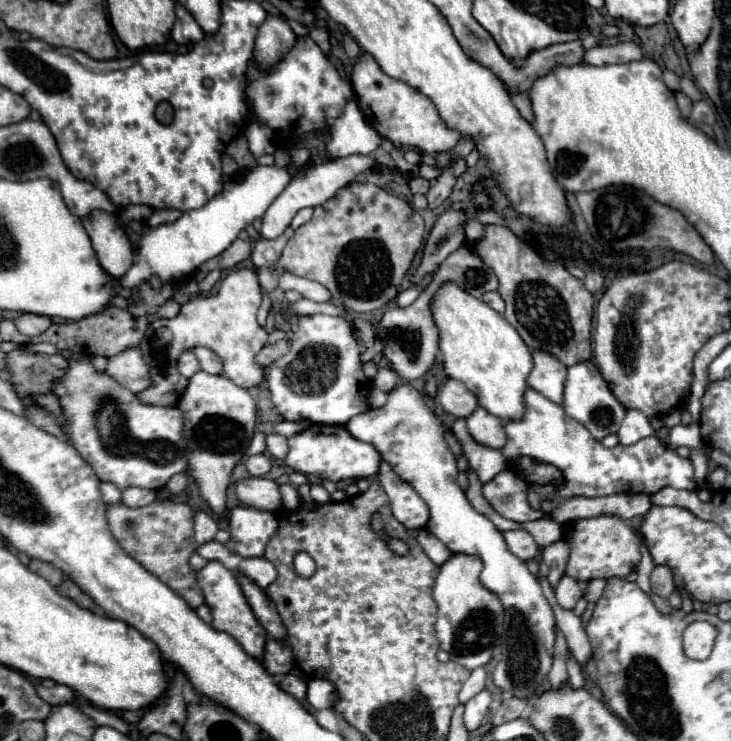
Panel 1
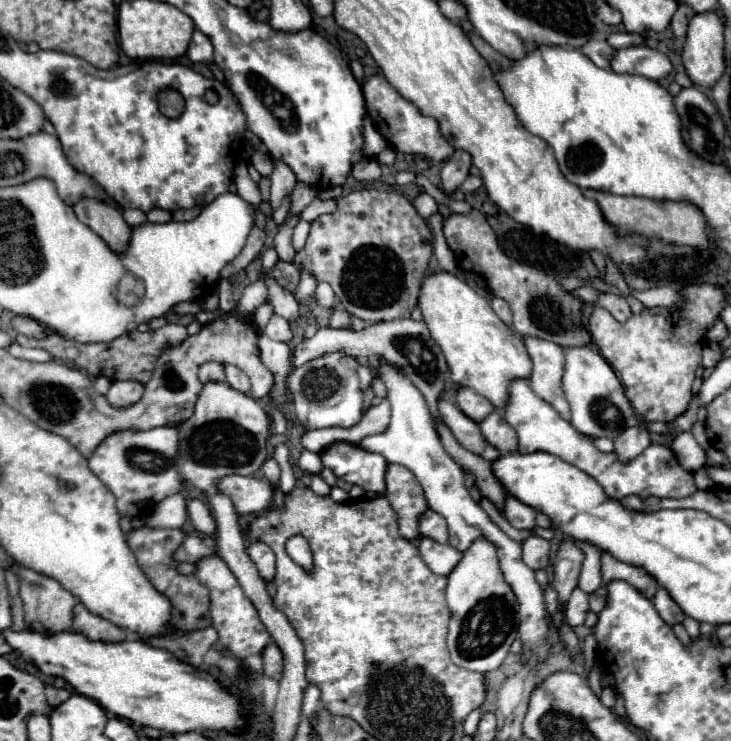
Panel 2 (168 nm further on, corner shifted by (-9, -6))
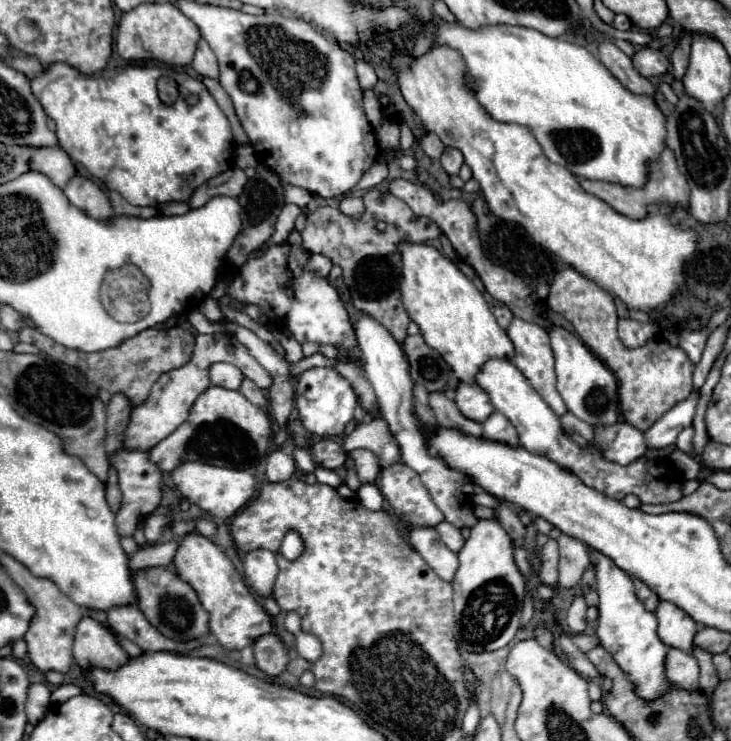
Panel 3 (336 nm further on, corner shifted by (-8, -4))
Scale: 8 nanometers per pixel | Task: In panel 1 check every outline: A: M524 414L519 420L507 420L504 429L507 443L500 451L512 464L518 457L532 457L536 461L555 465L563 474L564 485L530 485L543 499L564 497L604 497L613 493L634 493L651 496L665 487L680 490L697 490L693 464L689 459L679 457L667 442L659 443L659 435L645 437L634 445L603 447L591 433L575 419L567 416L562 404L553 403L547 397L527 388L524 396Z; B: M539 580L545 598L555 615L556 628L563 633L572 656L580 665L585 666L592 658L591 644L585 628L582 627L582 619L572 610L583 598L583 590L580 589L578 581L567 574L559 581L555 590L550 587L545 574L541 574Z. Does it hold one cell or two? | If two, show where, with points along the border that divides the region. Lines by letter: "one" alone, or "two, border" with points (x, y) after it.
A: one
B: two, border (554, 590), (556, 601), (564, 608), (571, 610)

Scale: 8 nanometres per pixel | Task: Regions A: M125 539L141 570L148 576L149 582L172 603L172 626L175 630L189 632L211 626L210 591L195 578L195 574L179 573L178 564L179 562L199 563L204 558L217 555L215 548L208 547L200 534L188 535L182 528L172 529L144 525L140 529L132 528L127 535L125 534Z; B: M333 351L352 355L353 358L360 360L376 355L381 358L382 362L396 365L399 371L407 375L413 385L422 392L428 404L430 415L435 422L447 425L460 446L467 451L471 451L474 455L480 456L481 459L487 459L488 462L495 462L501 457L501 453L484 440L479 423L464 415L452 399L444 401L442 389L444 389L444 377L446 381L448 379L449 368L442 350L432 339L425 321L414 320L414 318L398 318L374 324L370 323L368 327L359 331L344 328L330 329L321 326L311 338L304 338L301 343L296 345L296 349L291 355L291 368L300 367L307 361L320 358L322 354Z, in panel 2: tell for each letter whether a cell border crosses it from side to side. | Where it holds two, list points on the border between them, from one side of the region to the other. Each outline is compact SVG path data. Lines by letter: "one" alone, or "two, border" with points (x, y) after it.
A: two, border (188, 535), (174, 553), (174, 558), (178, 562)
B: two, border (442, 396), (437, 400), (437, 409), (443, 423)

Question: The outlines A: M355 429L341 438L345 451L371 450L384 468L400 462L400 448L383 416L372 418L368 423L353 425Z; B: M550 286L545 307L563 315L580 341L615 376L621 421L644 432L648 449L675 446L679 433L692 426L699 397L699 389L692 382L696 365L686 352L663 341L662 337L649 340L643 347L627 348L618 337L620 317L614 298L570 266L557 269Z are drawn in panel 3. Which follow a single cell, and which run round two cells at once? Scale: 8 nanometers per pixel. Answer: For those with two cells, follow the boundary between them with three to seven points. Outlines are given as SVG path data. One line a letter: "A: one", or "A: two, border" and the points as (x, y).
A: one
B: two, border (694, 388), (684, 399), (662, 414), (644, 432)

